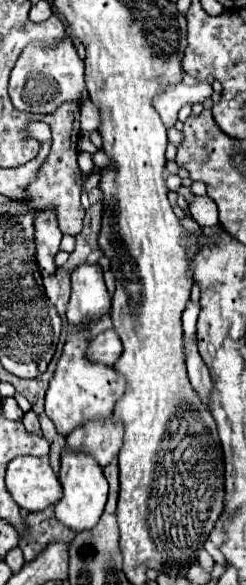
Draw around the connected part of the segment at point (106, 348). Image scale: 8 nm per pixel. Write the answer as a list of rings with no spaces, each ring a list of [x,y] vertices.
[[[112,329],[92,339],[86,349],[86,357],[92,363],[102,363],[102,365],[112,365],[120,357],[120,353],[122,353],[122,343]]]

